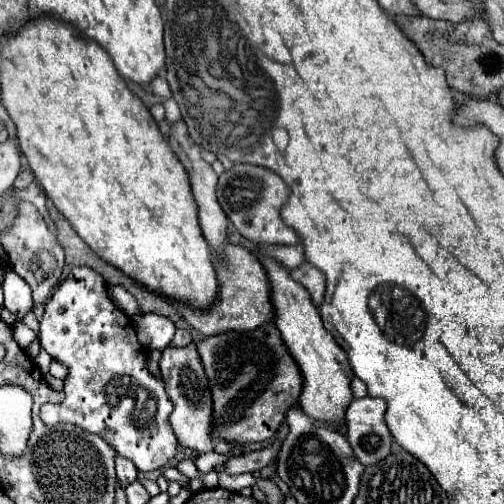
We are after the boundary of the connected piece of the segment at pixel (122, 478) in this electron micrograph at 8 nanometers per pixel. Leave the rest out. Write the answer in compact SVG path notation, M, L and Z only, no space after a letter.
M116 456L116 476L118 476L120 486L126 488L128 484L132 484L136 480L138 472L136 472L136 466L132 466L132 462L128 462L122 456Z

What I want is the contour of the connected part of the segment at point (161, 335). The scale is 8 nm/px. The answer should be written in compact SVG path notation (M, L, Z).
M140 312L132 318L132 324L136 328L140 344L146 346L148 350L164 350L176 332L174 322L156 312L148 314Z

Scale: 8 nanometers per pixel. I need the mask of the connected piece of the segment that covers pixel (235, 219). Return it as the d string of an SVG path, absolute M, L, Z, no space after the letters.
M234 164L232 170L224 172L218 180L218 202L228 214L234 228L250 242L258 246L266 244L296 244L298 236L280 218L280 208L288 198L288 188L282 178L276 178L270 170L248 164Z

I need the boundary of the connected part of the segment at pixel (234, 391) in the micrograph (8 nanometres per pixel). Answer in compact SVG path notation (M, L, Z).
M266 324L252 332L240 334L218 334L210 336L198 344L198 354L202 358L204 370L210 380L210 390L214 398L214 434L216 438L232 440L236 444L266 442L278 432L278 426L284 422L286 412L296 404L302 390L302 372L284 346L280 332L274 324Z

